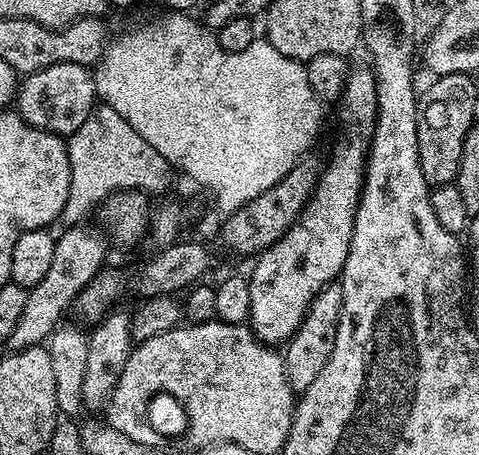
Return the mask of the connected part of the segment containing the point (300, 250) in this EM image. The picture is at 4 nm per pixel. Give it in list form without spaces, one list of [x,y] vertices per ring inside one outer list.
[[[353,68],[349,72],[338,107],[340,138],[328,157],[328,166],[319,170],[312,197],[286,235],[255,258],[256,266],[248,277],[250,328],[258,340],[269,347],[283,346],[296,334],[318,291],[339,278],[350,251],[354,215],[358,211],[360,192],[364,186],[368,143],[376,125],[376,75],[371,68]]]

